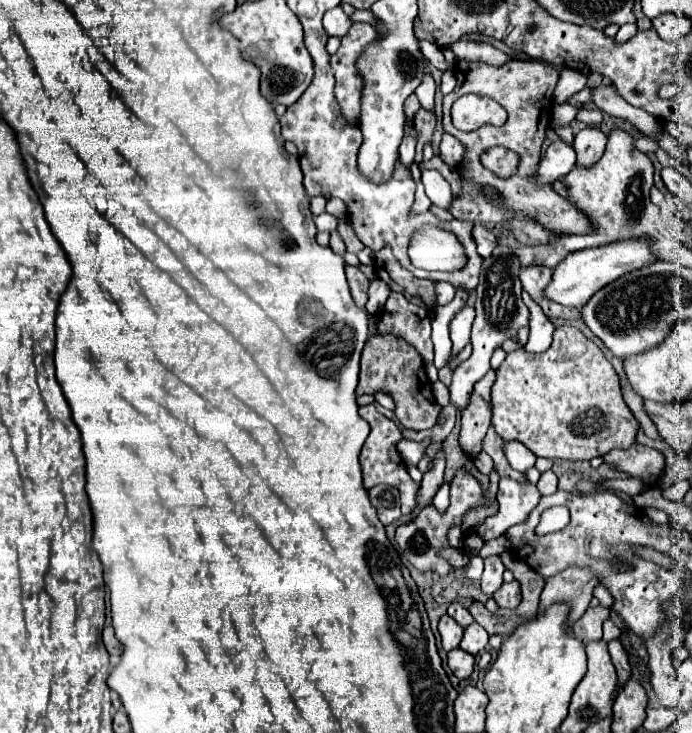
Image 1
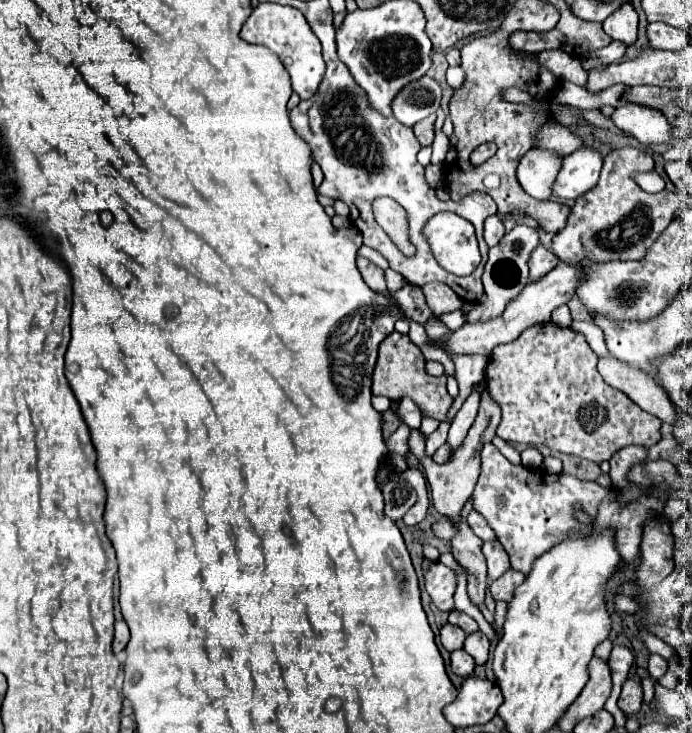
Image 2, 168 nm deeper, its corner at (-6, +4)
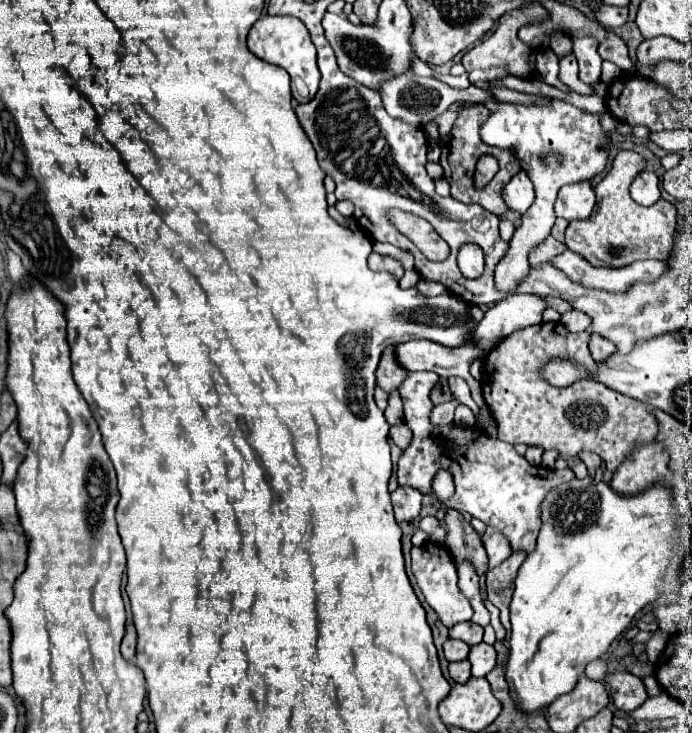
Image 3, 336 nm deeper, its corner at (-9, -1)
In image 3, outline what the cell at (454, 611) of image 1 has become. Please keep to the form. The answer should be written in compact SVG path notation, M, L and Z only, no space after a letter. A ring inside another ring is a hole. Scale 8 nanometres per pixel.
M458 622L456 626L450 628L450 638L456 638L456 640L462 640L466 642L468 646L476 646L478 642L482 642L482 626L474 624L474 622Z

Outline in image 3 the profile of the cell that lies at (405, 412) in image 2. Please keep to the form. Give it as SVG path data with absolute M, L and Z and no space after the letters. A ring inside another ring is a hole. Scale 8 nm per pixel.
M412 372L398 386L404 402L404 422L412 430L412 442L398 460L398 484L436 498L432 480L438 470L448 470L454 478L456 492L444 502L446 508L468 512L484 524L498 528L510 540L512 550L532 552L540 532L540 504L544 496L554 486L572 480L574 472L570 468L550 470L544 466L532 466L514 450L512 444L492 436L482 436L482 432L476 432L474 428L460 428L456 424L436 428L430 422L434 404L428 396L436 382L438 376L434 372Z

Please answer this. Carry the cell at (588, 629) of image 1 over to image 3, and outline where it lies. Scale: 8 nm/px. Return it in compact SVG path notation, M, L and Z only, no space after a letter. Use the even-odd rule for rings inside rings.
M594 660L586 666L586 672L584 672L590 680L602 680L606 676L606 662L602 660Z

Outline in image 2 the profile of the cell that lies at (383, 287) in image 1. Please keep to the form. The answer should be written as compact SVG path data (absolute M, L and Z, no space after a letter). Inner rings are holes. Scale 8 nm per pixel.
M387 269L387 271L385 271L385 281L387 281L387 289L389 289L391 293L397 293L397 291L405 285L405 277L403 277L401 273L393 271L393 269Z

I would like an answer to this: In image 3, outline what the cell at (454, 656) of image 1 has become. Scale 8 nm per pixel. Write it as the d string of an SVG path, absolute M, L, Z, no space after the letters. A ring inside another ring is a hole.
M464 660L464 662L452 662L448 666L448 672L450 672L450 678L458 684L466 684L470 680L470 662Z

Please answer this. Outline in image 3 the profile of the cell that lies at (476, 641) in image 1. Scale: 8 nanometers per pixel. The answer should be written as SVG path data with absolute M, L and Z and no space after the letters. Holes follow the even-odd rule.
M484 642L470 648L468 662L472 664L472 676L482 678L496 666L496 650L494 646L488 646Z

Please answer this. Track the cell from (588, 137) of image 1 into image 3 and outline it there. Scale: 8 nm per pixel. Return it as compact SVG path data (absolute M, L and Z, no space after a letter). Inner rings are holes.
M590 182L570 184L558 192L558 200L554 204L556 218L564 218L566 222L586 220L594 208L596 196Z

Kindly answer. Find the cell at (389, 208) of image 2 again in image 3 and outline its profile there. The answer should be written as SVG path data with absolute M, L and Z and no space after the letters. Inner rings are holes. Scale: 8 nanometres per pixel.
M390 210L388 216L402 234L410 236L410 240L422 250L426 258L432 261L443 261L447 258L450 246L438 236L438 232L432 230L426 220L402 210Z

